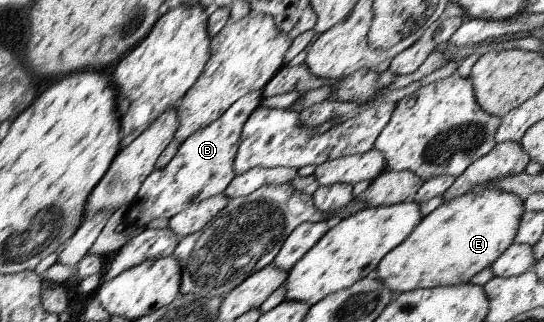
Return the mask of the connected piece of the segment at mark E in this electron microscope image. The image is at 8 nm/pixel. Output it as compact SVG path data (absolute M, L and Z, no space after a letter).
M491 186L445 201L423 217L413 232L381 259L376 277L395 294L469 283L477 272L490 267L514 243L524 212L520 197Z

